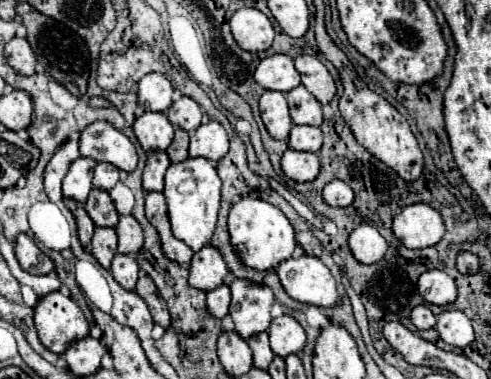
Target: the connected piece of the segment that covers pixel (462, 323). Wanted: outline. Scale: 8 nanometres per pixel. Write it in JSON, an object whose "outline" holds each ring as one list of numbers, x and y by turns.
{"outline":[[444,310,438,316,438,324,436,330,440,334,440,338,450,344,450,346,458,346,464,348,474,340,474,330,472,330,472,322,470,318,460,312,460,310]]}

